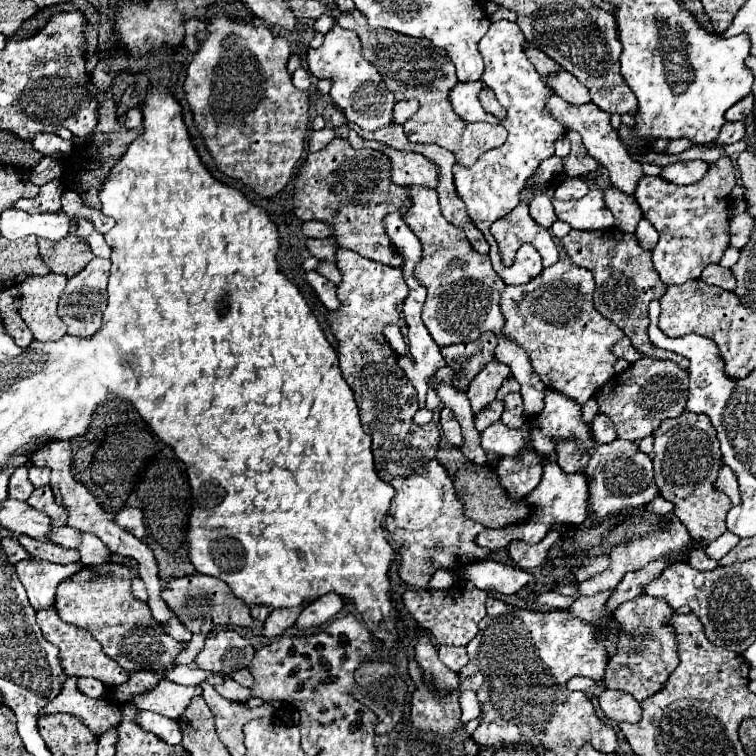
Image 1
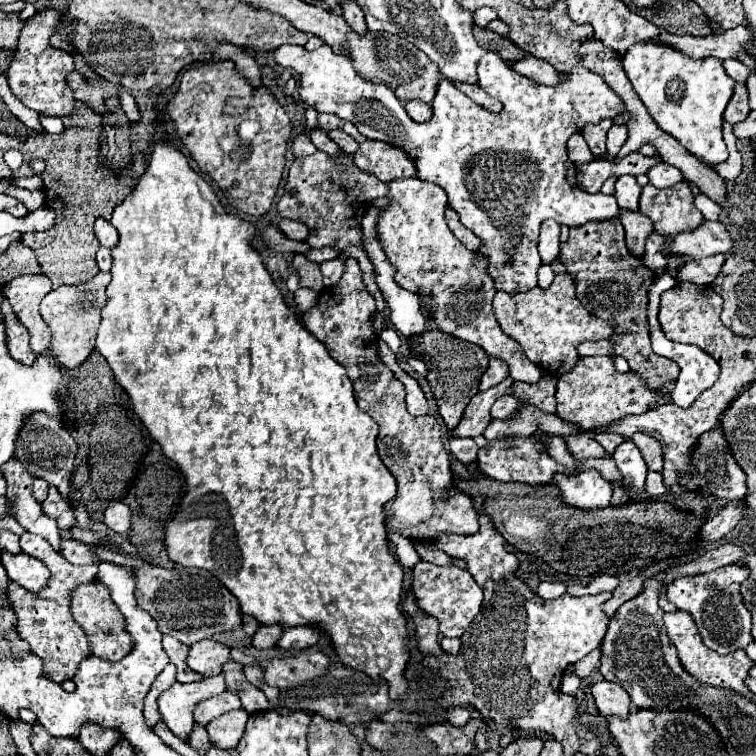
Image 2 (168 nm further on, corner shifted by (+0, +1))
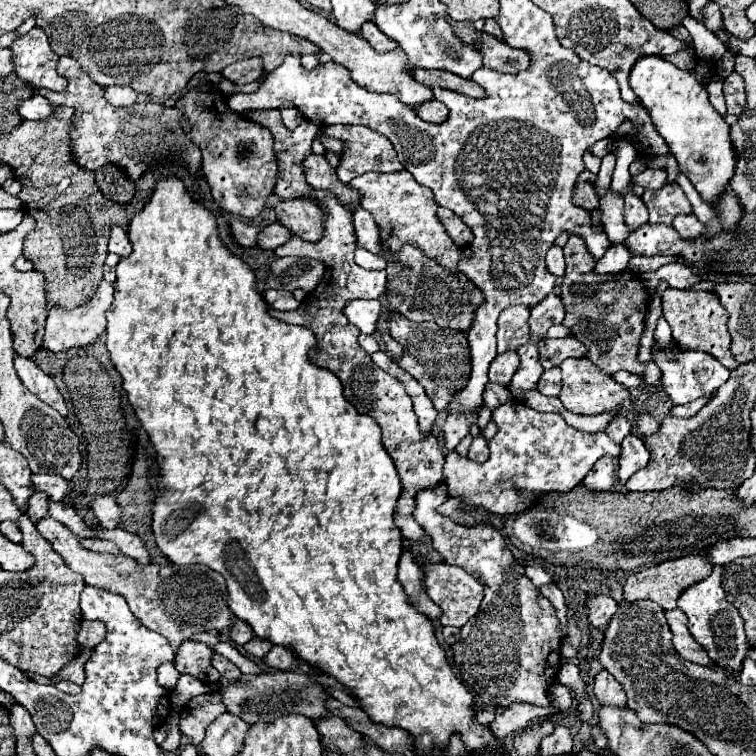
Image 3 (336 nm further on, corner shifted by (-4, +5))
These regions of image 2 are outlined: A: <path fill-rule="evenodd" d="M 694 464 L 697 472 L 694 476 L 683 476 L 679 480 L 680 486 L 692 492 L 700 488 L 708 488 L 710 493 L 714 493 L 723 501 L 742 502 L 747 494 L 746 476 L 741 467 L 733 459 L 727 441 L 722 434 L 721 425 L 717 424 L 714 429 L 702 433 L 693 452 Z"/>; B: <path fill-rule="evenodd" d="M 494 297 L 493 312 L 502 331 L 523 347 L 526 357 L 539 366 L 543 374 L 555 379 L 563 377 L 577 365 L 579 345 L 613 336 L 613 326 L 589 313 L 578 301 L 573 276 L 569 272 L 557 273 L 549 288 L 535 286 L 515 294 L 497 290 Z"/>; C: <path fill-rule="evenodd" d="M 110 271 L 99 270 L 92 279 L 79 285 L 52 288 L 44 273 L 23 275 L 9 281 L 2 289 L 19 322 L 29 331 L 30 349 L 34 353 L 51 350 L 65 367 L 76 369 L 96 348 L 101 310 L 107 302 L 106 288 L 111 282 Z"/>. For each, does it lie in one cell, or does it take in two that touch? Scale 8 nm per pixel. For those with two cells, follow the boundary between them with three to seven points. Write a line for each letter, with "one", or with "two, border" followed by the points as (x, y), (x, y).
A: one
B: one
C: two, border (52, 288), (39, 303), (40, 316), (51, 333), (50, 349)

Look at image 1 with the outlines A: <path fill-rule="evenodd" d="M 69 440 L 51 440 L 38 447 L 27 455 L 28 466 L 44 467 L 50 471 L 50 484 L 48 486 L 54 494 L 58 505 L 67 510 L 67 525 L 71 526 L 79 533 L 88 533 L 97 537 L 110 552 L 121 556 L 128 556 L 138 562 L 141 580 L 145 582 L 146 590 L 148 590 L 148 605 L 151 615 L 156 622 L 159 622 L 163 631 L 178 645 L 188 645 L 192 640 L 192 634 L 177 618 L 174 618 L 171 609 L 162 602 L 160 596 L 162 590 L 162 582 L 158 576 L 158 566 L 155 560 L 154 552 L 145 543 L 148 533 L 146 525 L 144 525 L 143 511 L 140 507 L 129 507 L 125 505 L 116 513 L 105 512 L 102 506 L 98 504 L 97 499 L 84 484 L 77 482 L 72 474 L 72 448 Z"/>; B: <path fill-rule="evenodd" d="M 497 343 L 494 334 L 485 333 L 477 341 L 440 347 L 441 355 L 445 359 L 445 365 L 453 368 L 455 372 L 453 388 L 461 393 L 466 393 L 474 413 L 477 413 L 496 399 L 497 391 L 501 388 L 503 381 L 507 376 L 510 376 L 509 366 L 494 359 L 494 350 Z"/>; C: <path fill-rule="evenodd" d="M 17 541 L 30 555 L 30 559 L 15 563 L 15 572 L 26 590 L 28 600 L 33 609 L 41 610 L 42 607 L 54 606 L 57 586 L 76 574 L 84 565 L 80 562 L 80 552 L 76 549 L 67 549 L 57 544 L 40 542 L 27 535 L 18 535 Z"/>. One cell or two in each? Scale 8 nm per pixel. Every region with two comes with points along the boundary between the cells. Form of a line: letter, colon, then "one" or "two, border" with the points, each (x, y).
A: two, border (116, 513), (114, 516), (116, 523), (144, 540)
B: two, border (493, 358), (469, 383), (467, 392)
C: two, border (30, 558), (62, 564), (79, 561)

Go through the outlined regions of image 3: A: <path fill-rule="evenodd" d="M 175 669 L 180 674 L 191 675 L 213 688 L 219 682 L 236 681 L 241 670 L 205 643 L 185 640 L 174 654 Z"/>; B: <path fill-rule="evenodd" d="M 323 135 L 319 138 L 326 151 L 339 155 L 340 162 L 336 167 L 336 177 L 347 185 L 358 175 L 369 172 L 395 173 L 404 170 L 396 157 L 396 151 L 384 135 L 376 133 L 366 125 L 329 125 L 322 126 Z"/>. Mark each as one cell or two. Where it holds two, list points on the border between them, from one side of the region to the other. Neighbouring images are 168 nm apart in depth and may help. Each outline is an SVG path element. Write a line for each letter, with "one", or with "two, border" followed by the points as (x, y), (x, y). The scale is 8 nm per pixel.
A: two, border (214, 652), (211, 655), (211, 665), (219, 674), (220, 681)
B: two, border (323, 134), (333, 136), (343, 144), (339, 155)

